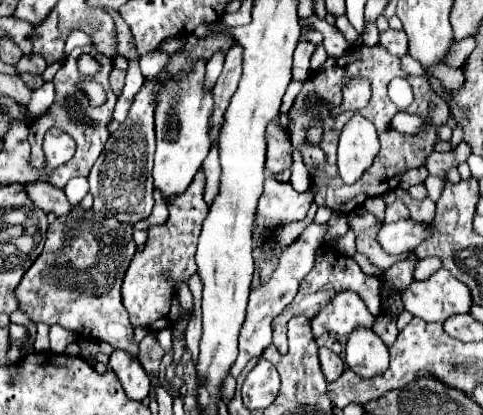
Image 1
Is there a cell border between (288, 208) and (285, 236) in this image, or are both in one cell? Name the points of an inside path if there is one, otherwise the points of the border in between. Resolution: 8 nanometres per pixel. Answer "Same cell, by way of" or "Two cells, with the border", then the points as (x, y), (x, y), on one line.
Two cells, with the border (269, 242), (279, 228), (284, 228), (289, 224), (303, 220), (309, 211), (310, 205), (314, 203)

